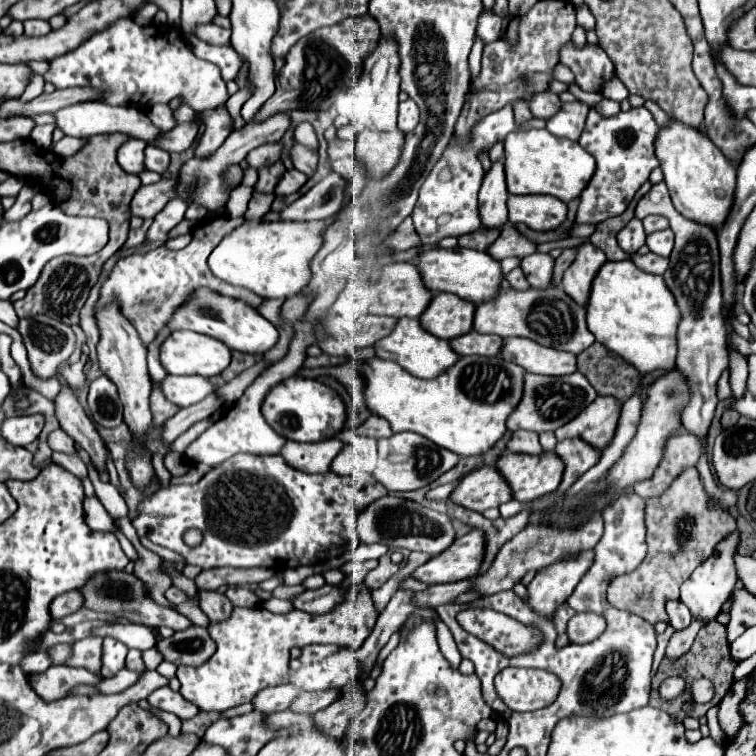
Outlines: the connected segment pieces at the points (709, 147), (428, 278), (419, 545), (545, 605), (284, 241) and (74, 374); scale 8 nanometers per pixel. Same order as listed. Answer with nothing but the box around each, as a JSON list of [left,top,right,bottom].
[[657,120,735,226],[415,246,503,304],[357,496,455,558],[527,550,595,616],[209,220,329,298],[60,353,87,387]]

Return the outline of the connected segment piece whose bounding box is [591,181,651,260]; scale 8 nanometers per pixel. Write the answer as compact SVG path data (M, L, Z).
M647 181L639 188L639 192L635 194L633 202L627 206L627 210L625 210L621 216L615 216L615 218L611 218L611 220L607 220L607 222L601 222L601 224L597 226L597 230L595 230L595 234L591 236L591 244L597 246L597 248L601 248L609 260L629 259L630 256L619 248L619 244L617 244L617 240L615 240L615 234L635 216L637 202L639 202L649 190L651 190L651 182Z

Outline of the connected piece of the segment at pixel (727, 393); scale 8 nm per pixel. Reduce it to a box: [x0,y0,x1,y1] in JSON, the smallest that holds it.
[717,370,731,400]

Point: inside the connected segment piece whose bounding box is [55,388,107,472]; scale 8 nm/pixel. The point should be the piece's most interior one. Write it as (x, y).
(70, 414)

